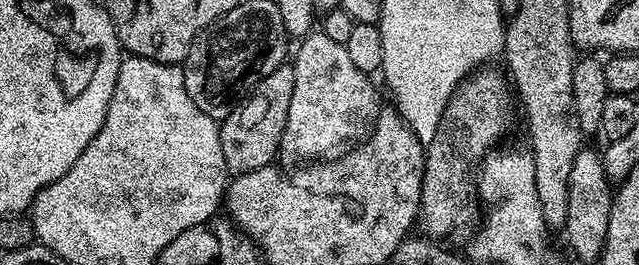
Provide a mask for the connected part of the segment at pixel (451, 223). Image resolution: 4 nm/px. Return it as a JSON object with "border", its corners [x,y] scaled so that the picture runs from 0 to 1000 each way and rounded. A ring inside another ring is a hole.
{"border":[[[773,257],[750,260],[718,325],[695,408],[682,513],[676,513],[665,555],[667,645],[660,668],[657,853],[668,868],[668,887],[681,883],[673,887],[681,902],[692,898],[709,868],[726,864],[751,808],[745,630],[781,532],[778,521],[790,498],[792,411],[798,400],[798,370],[801,385],[801,340],[793,298],[787,283],[786,298],[776,268],[767,260]]]}

